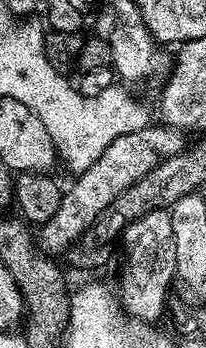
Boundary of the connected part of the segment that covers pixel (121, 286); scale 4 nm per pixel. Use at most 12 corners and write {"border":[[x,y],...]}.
{"border":[[167,209],[120,237],[117,295],[128,316],[158,322],[175,283],[176,235]]}

